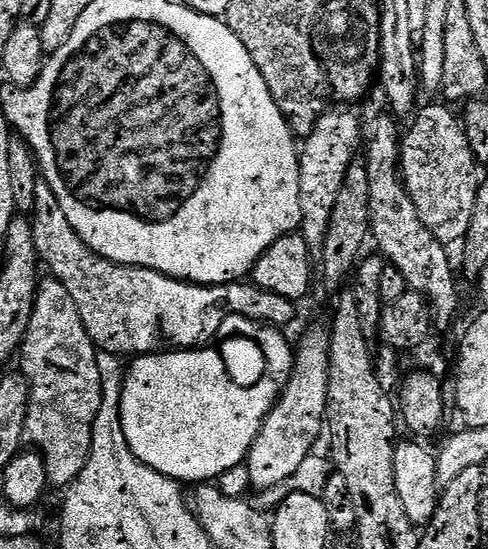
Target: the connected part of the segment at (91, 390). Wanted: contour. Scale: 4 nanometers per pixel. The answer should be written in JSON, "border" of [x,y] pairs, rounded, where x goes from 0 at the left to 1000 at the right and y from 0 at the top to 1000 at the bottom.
{"border":[[[84,505],[57,603],[37,639],[37,661],[59,709],[49,789],[55,803],[90,832],[98,874],[109,887],[145,885],[168,852],[176,852],[184,831],[184,809],[193,803],[189,781],[213,738],[199,643],[143,532],[127,525],[119,508]]]}

